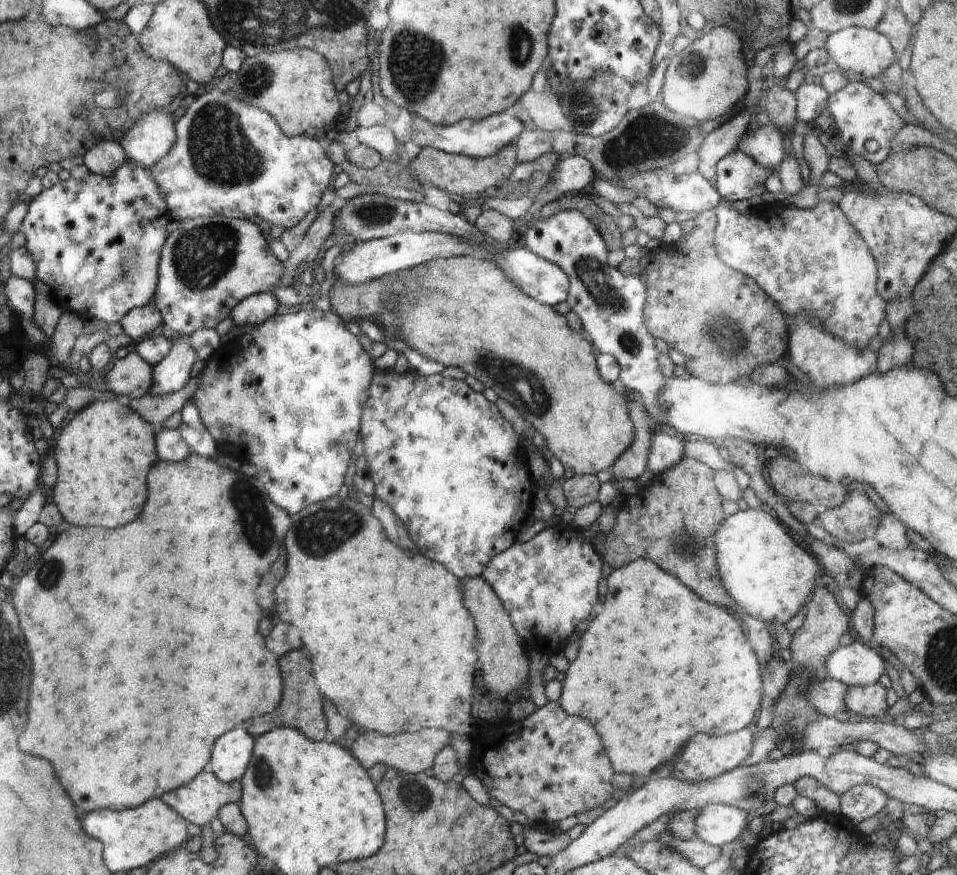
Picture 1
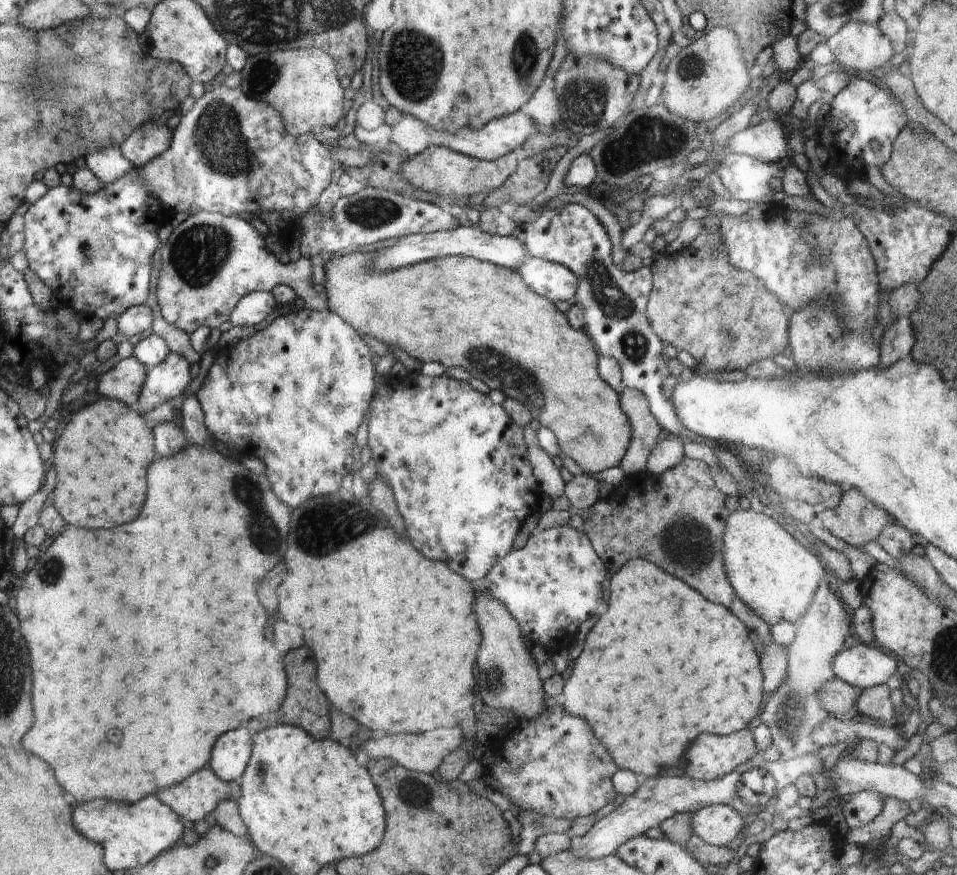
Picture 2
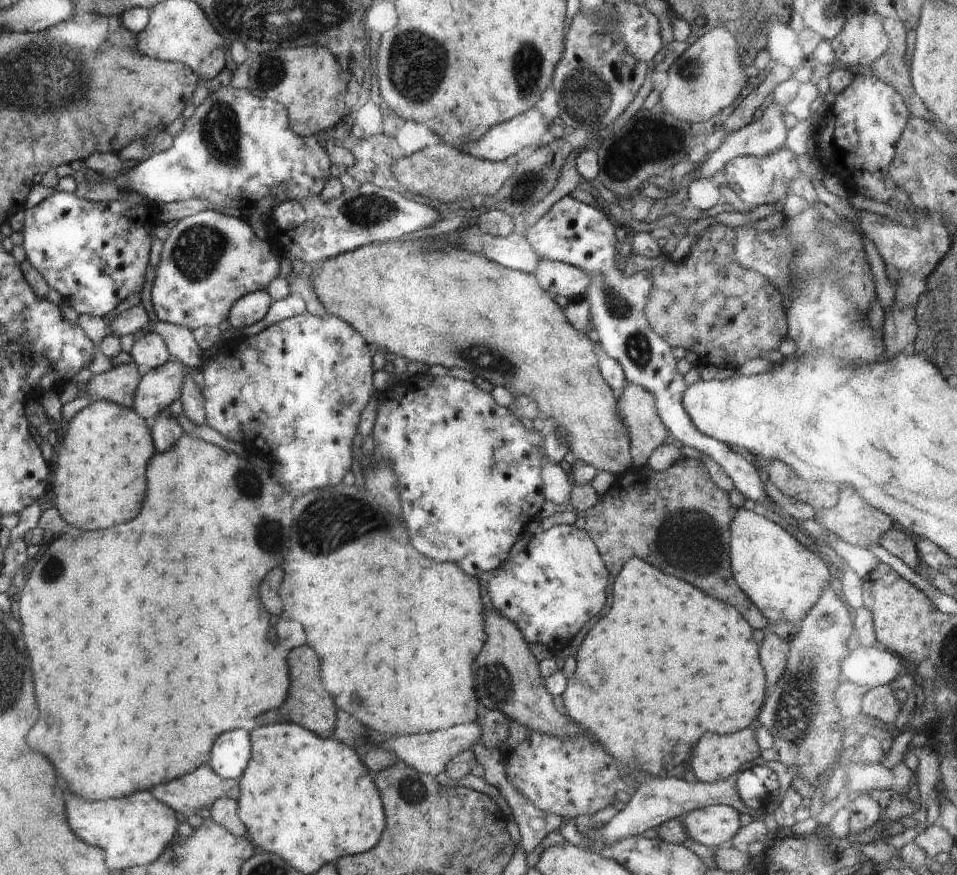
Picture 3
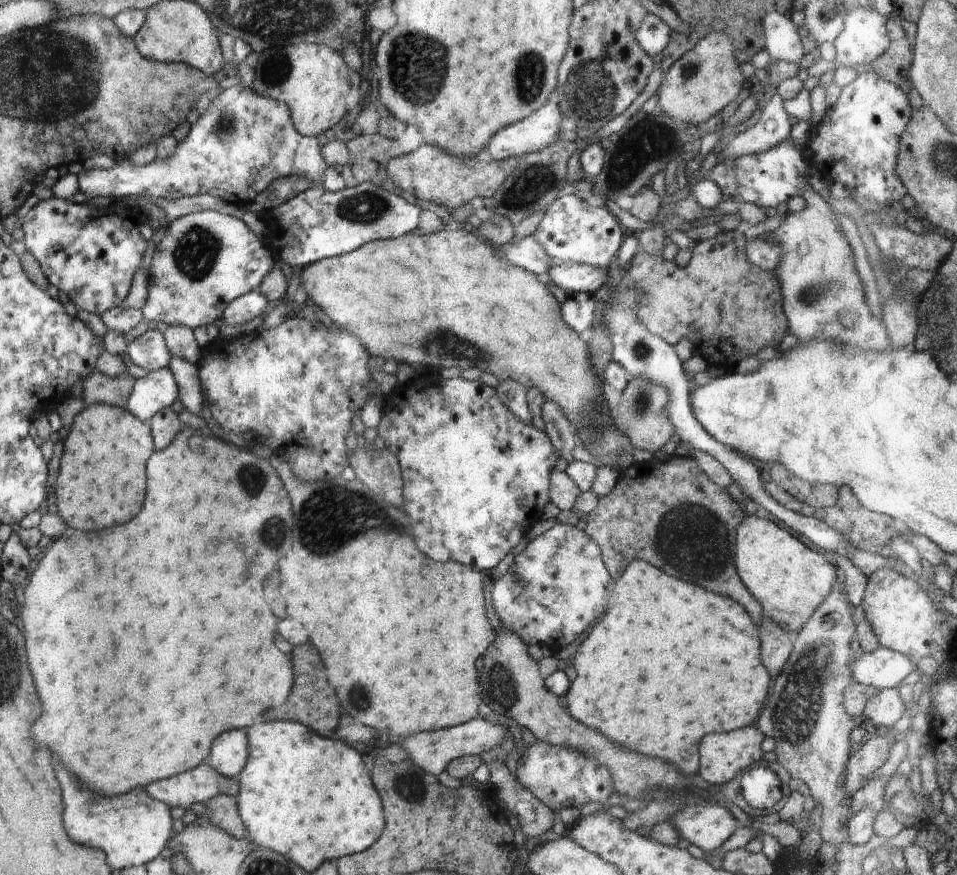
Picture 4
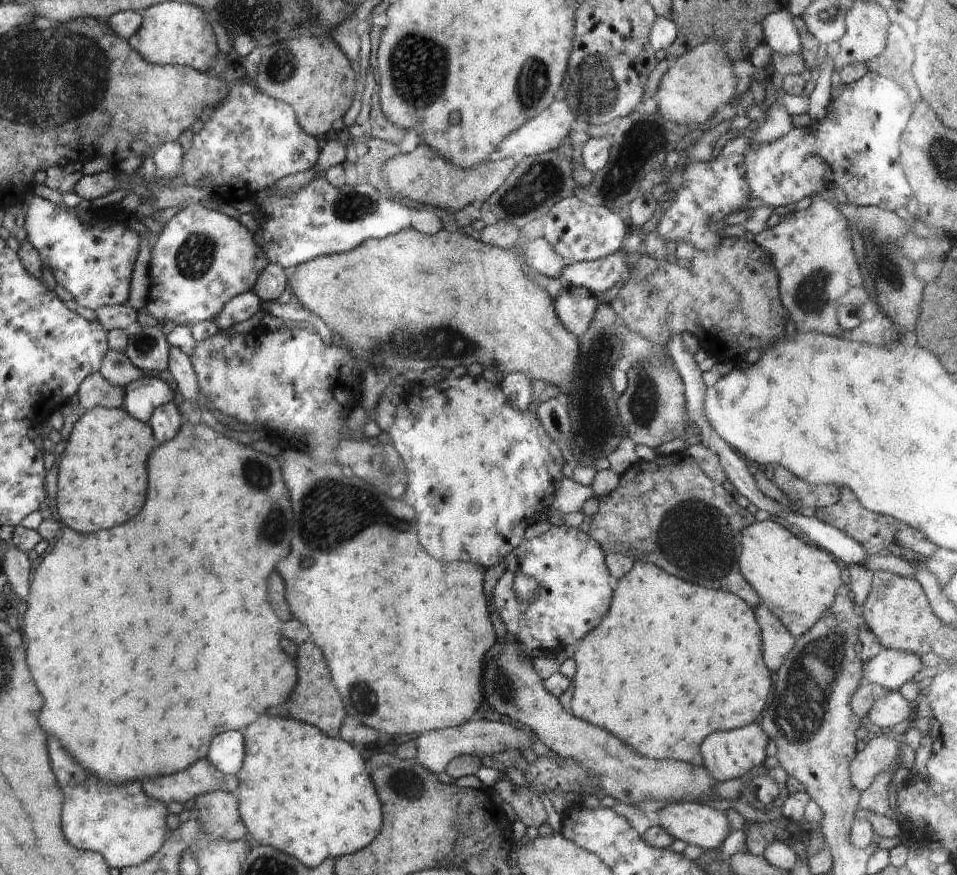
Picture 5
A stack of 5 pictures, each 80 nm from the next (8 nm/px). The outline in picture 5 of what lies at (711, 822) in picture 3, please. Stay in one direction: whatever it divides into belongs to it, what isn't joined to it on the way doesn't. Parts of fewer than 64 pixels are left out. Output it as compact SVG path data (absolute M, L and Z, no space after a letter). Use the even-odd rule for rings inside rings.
M678 801L659 810L658 825L675 840L694 844L705 851L718 850L730 827L725 812L694 801Z

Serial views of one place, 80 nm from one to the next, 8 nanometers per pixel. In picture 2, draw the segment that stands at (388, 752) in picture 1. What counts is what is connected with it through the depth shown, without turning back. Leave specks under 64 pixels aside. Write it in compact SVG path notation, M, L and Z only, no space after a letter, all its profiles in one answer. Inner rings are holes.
M451 726L450 728L438 728L438 730L426 731L422 734L400 733L397 735L386 735L383 738L364 741L360 746L369 758L381 759L392 758L401 767L419 773L428 773L429 775L438 770L443 758L449 756L454 750L460 748L463 742L467 740L465 732L461 726Z

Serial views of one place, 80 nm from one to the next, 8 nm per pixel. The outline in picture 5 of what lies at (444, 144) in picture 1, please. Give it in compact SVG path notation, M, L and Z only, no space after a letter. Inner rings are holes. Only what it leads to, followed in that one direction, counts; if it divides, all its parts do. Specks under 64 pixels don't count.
M564 100L553 101L526 126L504 136L496 151L501 159L521 159L556 150L568 139L575 119L574 112Z

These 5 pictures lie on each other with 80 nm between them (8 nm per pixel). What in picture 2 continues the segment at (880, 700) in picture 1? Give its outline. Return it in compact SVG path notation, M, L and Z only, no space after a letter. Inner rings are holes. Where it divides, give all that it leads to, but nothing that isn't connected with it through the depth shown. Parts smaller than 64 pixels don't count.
M886 684L863 689L855 708L858 713L876 718L882 724L894 722L894 705Z

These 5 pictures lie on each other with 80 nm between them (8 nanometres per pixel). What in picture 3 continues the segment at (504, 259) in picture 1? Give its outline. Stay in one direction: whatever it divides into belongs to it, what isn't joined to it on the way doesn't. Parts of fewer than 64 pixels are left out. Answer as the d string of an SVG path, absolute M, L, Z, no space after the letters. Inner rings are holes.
M541 260L532 274L552 297L558 295L568 300L582 298L590 282L585 270L558 261Z

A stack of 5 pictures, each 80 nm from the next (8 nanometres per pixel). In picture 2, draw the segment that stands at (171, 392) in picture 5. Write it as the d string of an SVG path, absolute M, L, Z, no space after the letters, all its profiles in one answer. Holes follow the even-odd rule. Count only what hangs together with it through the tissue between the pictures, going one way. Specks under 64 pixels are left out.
M169 353L160 365L154 366L146 373L139 409L147 413L182 396L188 390L194 372L185 358L176 353Z

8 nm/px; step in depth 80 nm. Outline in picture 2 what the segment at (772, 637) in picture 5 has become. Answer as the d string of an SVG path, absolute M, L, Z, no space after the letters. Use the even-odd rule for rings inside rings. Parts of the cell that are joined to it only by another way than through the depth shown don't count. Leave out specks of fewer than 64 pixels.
M770 641L760 662L764 674L764 692L772 694L786 678L787 654L777 642Z

